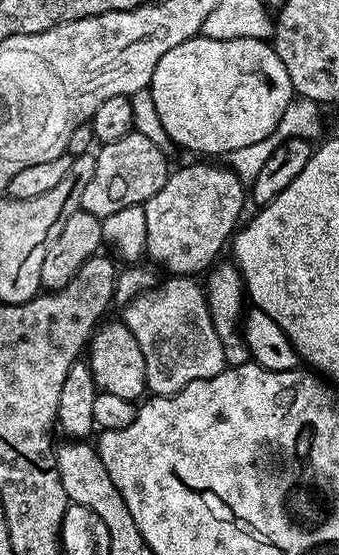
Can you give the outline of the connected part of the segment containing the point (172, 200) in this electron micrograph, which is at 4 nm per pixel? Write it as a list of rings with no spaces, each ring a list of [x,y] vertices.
[[[214,161],[198,162],[202,163],[171,170],[164,189],[144,205],[148,217],[146,255],[151,264],[174,277],[198,277],[209,272],[219,258],[217,255],[225,247],[227,250],[243,218],[242,206],[246,199],[248,203],[242,178],[229,166],[217,167]]]

